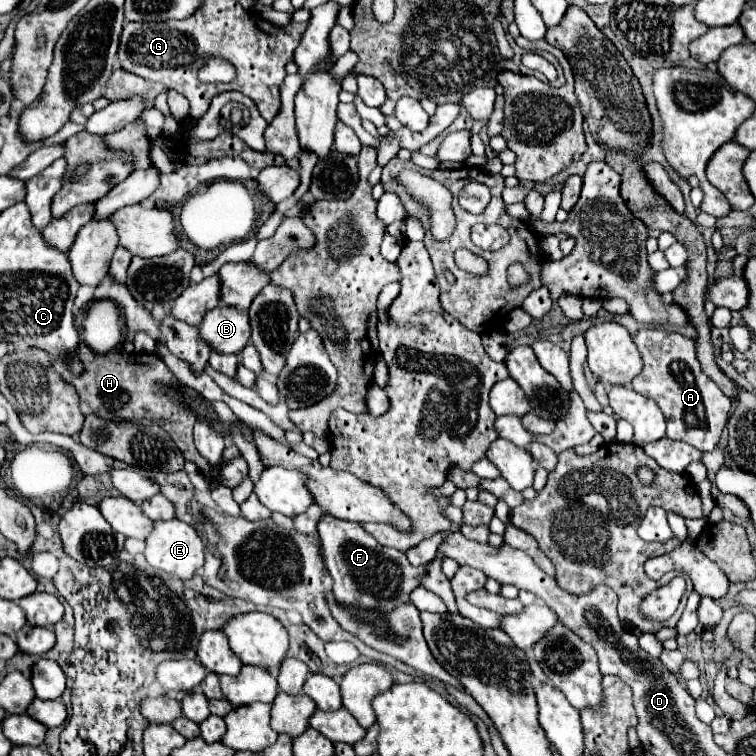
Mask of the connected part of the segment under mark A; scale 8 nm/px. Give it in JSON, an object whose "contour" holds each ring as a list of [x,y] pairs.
{"contour":[[[652,328],[634,334],[634,342],[642,354],[644,368],[640,376],[634,378],[632,388],[642,396],[656,400],[668,424],[668,438],[686,442],[700,452],[712,452],[728,420],[730,398],[716,386],[716,382],[712,382],[712,378],[704,374],[694,350],[696,344],[690,338],[662,330],[654,332]]]}

